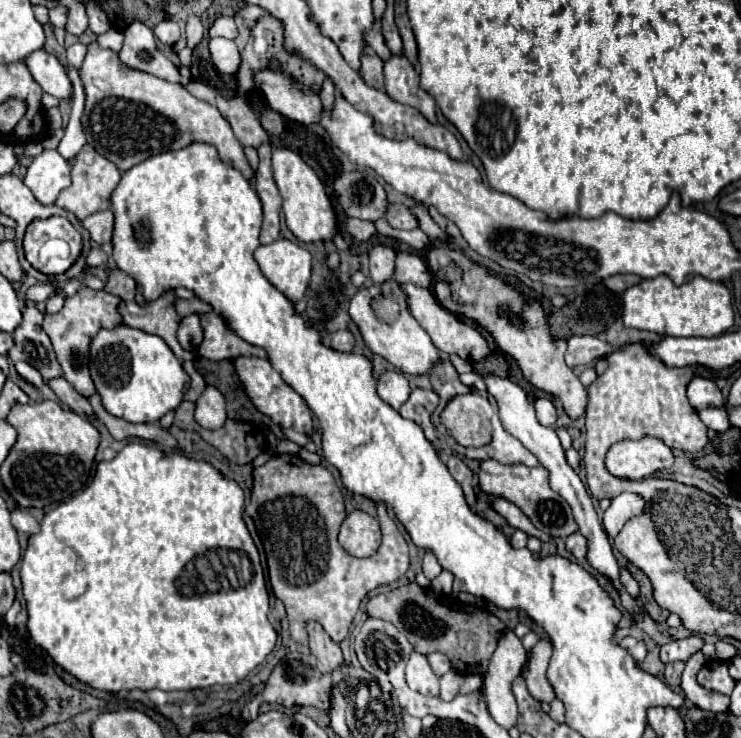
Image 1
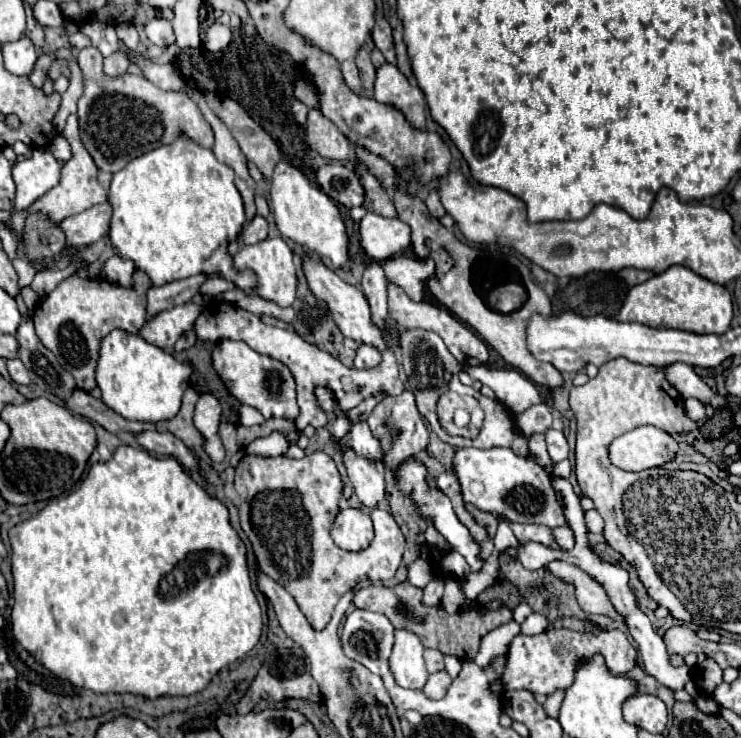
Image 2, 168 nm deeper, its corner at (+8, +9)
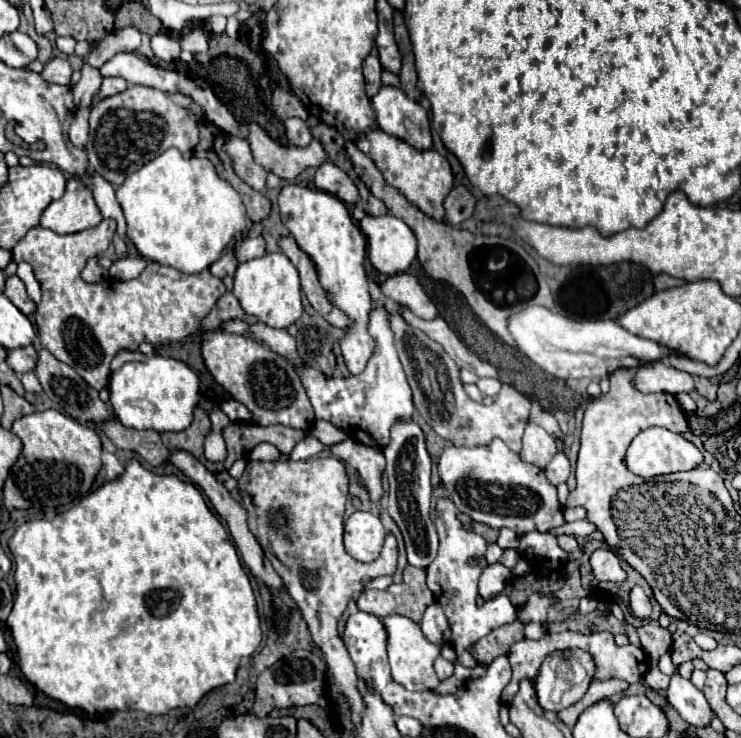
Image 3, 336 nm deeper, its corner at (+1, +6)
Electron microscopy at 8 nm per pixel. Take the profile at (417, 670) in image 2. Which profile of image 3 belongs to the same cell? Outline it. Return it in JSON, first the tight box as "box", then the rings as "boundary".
{"box":[383,616,441,690],"boundary":[[[385,616],[383,626],[387,630],[387,652],[389,652],[389,664],[393,672],[393,680],[403,684],[407,690],[435,690],[439,684],[439,678],[433,670],[435,658],[441,654],[441,646],[431,646],[419,630],[419,624],[415,624],[407,616]]]}

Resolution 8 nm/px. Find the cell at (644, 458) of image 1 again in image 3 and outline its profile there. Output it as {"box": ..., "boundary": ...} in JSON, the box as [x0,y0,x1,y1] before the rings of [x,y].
{"box":[627,428,703,478],"boundary":[[[649,428],[643,430],[629,446],[627,450],[627,466],[633,474],[651,478],[659,474],[671,474],[671,472],[683,472],[693,470],[699,464],[703,464],[703,454],[697,450],[689,440],[685,440],[681,434],[673,434],[665,428]]]}

